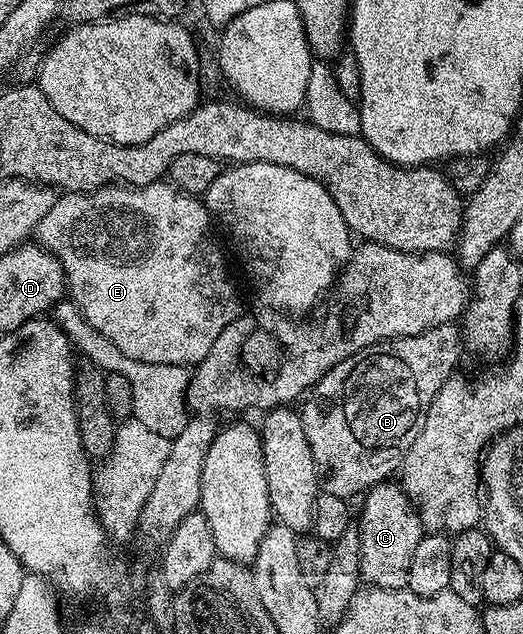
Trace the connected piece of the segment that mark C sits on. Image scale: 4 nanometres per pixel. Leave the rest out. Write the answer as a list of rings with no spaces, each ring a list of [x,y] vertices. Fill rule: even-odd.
[[[389,479],[387,481],[379,481],[374,488],[368,490],[363,494],[362,502],[364,506],[361,507],[360,513],[358,509],[358,532],[360,535],[360,576],[365,586],[374,589],[407,589],[408,580],[410,579],[410,563],[414,559],[414,551],[418,547],[418,543],[424,538],[426,532],[424,524],[420,521],[420,512],[417,511],[416,506],[411,497],[408,496],[408,492],[405,491],[403,484],[397,483],[395,480]]]

